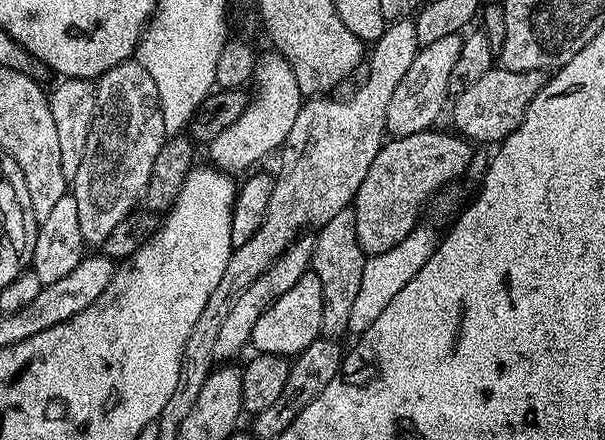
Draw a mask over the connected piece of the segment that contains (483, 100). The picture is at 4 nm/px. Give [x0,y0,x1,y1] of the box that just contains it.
[453,66,543,146]

